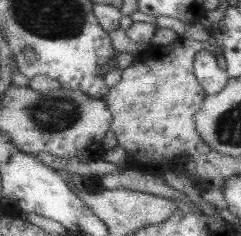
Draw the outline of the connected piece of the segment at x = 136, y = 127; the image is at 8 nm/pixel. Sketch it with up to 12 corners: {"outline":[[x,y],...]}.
{"outline":[[214,42],[150,46],[104,98],[129,167],[160,174],[211,148],[193,71]]}

